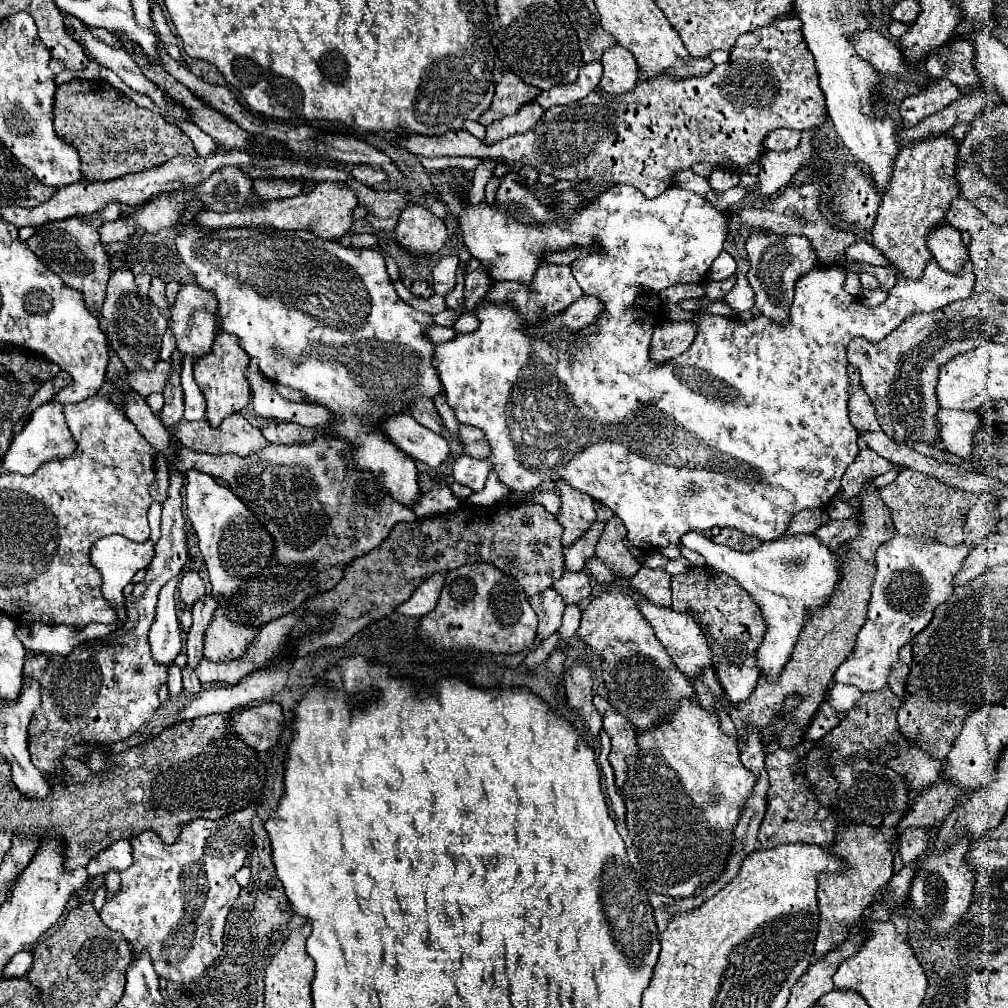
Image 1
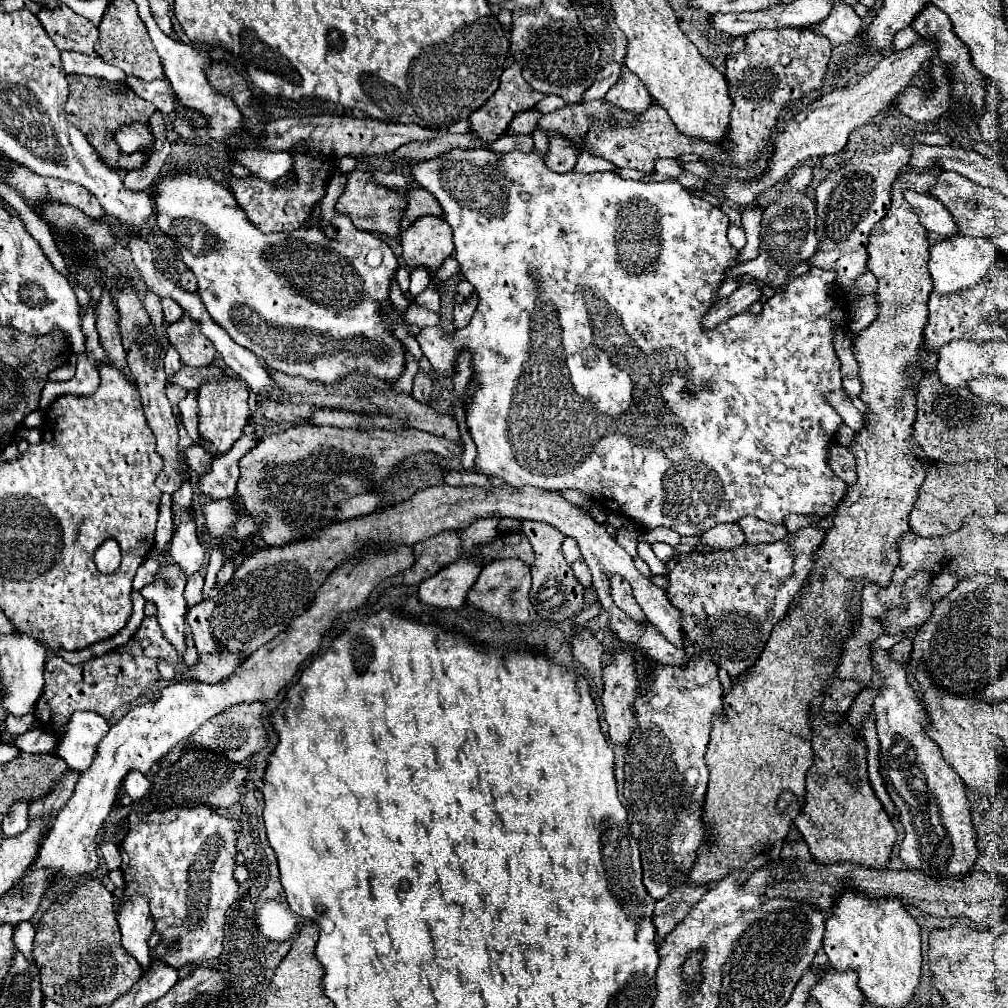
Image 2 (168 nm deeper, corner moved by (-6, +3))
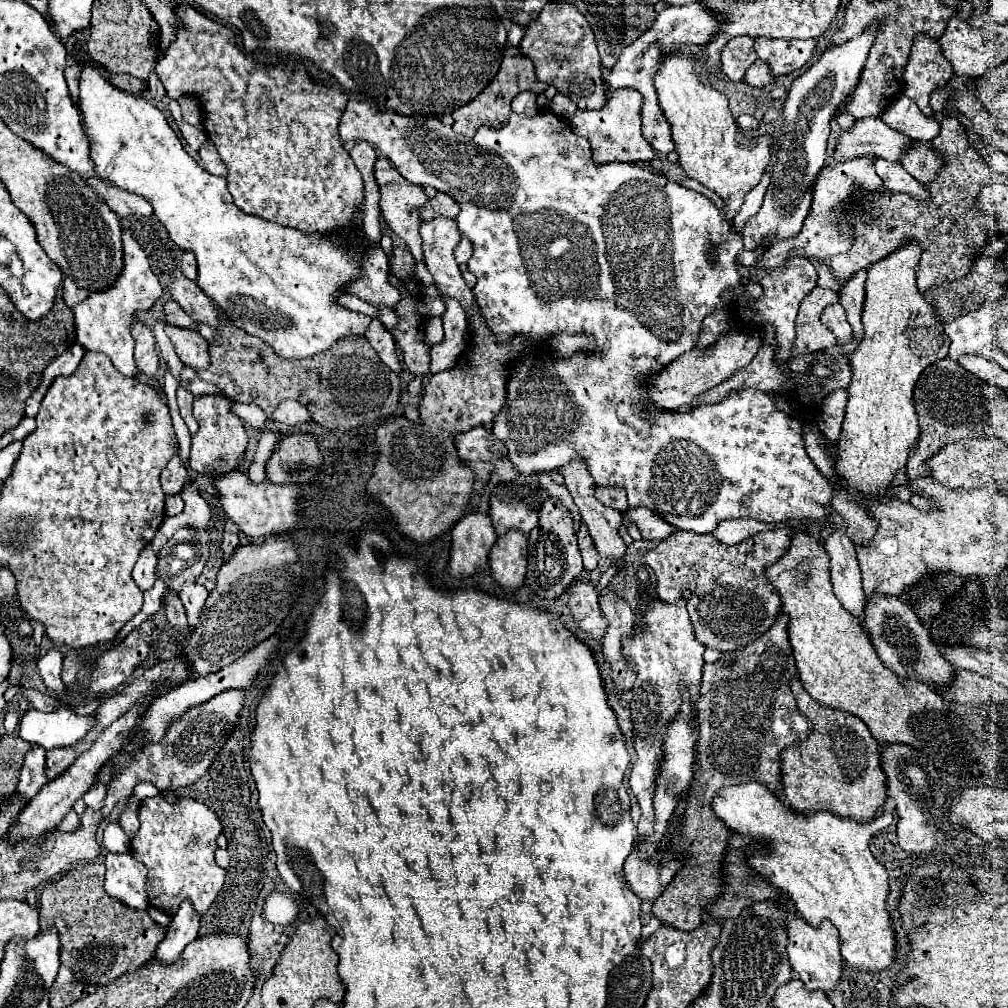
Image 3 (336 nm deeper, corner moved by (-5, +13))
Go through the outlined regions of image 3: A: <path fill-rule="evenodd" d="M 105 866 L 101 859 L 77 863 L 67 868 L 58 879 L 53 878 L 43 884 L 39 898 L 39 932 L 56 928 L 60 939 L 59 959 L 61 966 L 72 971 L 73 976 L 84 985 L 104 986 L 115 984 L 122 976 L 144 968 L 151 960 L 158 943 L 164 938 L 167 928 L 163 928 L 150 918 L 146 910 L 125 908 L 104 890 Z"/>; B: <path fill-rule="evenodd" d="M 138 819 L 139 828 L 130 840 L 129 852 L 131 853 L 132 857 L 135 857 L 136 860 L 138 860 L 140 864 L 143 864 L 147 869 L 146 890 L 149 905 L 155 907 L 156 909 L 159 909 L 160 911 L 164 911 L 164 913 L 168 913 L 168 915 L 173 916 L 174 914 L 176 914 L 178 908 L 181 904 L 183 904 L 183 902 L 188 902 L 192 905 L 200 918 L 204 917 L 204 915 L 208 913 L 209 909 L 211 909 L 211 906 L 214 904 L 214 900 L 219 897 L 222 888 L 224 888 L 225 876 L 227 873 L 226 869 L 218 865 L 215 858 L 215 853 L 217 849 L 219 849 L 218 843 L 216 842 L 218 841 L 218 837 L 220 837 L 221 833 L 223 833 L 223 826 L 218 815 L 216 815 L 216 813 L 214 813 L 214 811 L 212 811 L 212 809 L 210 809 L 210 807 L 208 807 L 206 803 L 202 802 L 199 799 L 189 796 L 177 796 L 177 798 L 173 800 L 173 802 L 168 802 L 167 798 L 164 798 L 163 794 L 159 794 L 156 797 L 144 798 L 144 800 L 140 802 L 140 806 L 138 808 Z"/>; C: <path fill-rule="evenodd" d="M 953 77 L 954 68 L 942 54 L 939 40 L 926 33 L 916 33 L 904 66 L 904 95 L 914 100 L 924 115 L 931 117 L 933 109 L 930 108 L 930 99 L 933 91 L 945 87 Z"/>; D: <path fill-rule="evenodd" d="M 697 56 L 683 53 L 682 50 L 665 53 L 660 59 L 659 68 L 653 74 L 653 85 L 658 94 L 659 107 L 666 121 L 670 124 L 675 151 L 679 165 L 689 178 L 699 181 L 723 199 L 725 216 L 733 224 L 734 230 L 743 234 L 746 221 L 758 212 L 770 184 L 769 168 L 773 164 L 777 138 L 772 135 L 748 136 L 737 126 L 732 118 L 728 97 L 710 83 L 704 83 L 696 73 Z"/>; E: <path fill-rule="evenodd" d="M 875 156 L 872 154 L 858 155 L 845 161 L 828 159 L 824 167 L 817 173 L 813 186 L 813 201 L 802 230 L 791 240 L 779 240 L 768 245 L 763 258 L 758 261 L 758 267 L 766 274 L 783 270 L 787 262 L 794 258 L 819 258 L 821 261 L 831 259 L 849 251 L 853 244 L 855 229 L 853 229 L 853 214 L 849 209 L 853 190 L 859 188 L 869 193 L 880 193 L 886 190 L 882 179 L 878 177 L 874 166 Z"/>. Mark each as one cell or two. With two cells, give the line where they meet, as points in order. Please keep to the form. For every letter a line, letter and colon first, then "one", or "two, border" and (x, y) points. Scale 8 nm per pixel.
A: one
B: one
C: one
D: two, border (768, 170), (745, 195), (740, 208), (731, 221)
E: one

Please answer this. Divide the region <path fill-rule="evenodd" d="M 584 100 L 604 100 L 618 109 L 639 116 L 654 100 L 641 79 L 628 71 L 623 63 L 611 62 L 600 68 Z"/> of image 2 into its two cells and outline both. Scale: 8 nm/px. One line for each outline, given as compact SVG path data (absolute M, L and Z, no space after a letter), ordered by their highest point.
M611 62L600 68L593 85L584 93L584 100L604 100L605 95L608 95L608 91L611 90L611 87L616 86L620 81L622 66L623 63Z
M622 66L621 78L616 86L611 87L604 101L618 109L639 116L647 111L654 100L641 79L628 71L627 66Z

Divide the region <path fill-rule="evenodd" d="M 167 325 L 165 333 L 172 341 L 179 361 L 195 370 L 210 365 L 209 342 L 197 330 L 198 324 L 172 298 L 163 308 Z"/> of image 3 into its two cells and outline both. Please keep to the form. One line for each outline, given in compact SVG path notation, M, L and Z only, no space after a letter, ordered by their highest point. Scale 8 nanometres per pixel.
M172 298L166 301L163 314L165 315L165 321L167 321L169 325L177 325L178 327L195 330L197 330L199 326L196 321L191 319L190 316L184 312L184 309L180 308L180 305L176 304L176 301L173 301Z
M166 325L165 333L172 341L179 361L195 370L207 369L210 365L209 342L195 329Z

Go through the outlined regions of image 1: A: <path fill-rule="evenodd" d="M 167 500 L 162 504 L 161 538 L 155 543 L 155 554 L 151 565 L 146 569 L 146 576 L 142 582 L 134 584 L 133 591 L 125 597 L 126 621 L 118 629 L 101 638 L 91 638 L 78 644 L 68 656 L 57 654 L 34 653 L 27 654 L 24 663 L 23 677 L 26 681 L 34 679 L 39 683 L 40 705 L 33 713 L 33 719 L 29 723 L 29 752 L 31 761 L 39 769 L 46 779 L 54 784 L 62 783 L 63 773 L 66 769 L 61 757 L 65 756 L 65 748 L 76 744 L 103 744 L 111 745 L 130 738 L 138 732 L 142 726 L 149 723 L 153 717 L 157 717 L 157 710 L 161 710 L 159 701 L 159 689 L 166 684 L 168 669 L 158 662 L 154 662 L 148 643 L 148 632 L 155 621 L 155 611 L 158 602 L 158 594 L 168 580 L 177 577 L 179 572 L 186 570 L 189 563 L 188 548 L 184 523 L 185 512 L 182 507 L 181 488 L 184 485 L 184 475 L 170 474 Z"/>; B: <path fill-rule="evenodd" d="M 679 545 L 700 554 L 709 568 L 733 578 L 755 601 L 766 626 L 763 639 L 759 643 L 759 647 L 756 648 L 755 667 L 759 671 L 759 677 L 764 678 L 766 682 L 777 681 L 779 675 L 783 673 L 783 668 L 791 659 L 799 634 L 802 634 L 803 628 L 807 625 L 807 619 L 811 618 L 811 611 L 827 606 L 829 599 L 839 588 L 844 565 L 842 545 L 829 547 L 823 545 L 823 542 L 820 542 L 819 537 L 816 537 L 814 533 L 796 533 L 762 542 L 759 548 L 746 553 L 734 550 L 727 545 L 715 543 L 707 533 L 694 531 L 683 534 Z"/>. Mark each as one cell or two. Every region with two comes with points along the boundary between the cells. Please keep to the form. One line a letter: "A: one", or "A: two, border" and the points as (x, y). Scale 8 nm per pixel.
A: one
B: one

